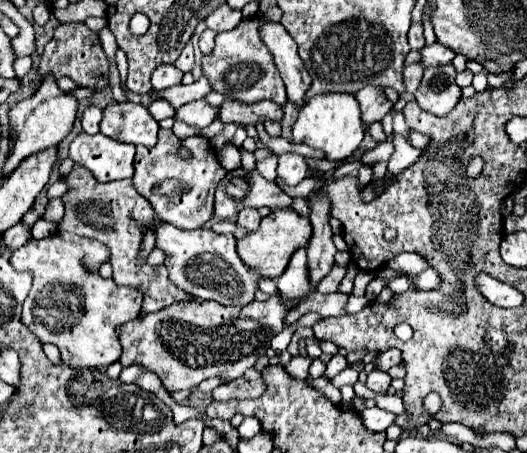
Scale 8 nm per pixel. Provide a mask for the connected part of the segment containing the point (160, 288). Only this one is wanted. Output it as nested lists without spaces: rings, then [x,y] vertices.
[[[75,164],[69,176],[63,176],[67,182],[67,192],[61,196],[65,202],[65,216],[59,222],[59,230],[73,232],[79,236],[87,236],[93,240],[103,242],[105,246],[111,248],[111,258],[113,258],[113,280],[117,284],[127,284],[135,286],[143,292],[143,314],[147,312],[157,312],[175,300],[191,300],[193,296],[187,296],[187,292],[177,288],[169,282],[167,278],[167,268],[151,268],[145,262],[137,262],[137,252],[143,234],[155,220],[155,212],[151,204],[133,188],[131,178],[125,180],[115,180],[115,182],[99,182],[95,176],[83,168],[81,164]]]

